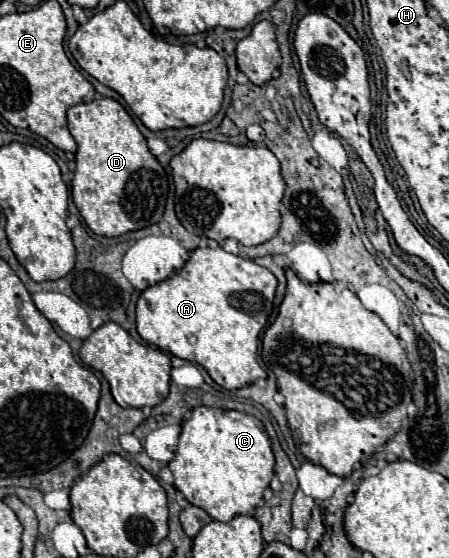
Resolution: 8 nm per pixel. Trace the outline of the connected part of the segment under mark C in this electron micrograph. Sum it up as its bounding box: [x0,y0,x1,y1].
[169,407,273,523]

